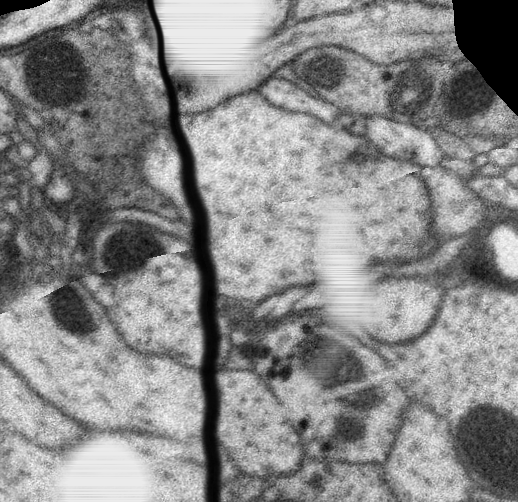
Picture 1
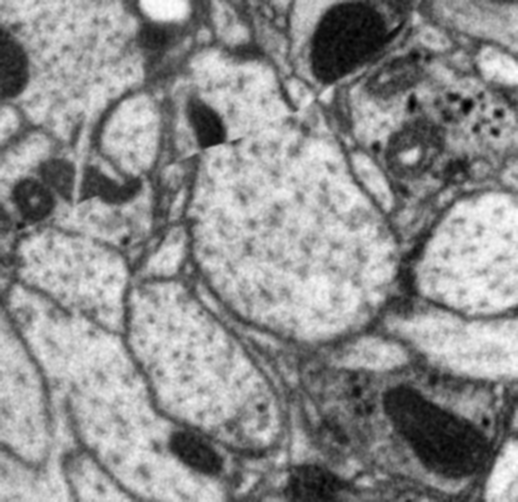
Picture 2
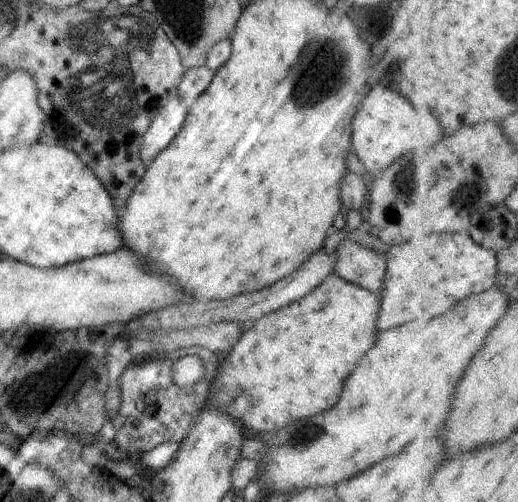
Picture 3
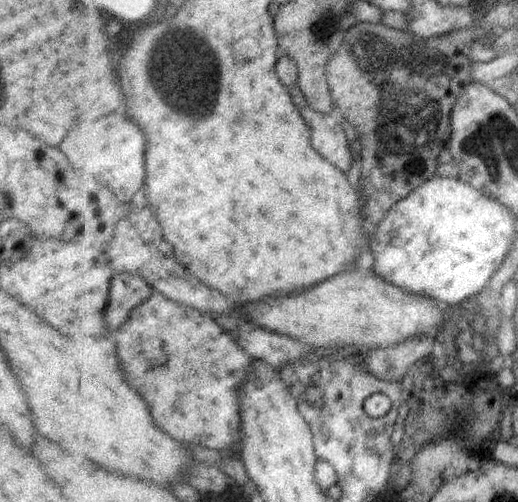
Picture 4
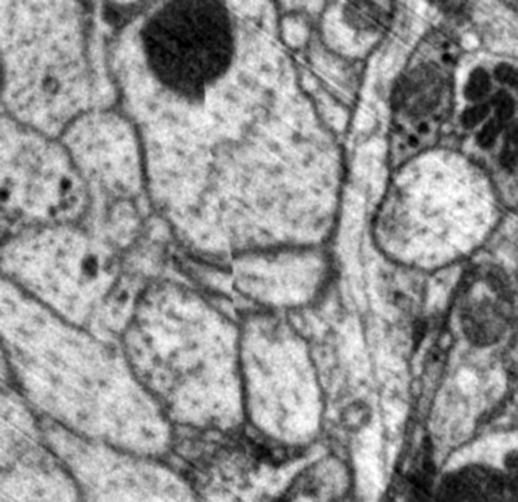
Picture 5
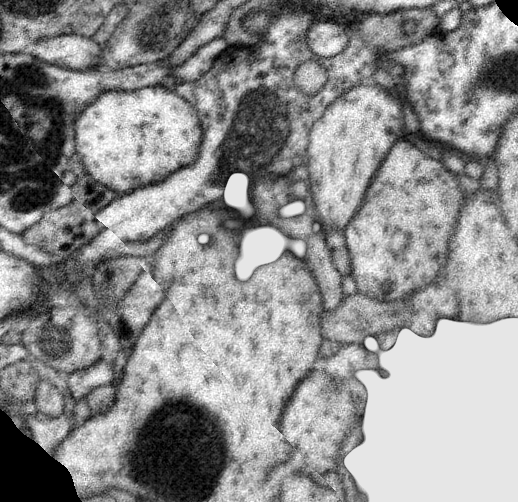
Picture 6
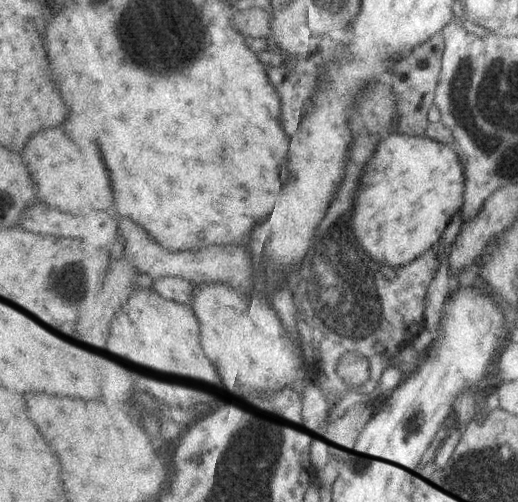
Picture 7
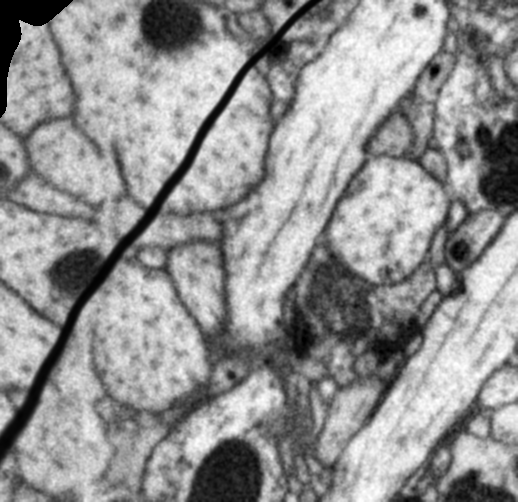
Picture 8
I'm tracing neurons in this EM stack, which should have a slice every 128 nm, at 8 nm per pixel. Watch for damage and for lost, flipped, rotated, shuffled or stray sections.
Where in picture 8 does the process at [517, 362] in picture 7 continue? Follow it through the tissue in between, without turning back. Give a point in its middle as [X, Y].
[508, 386]

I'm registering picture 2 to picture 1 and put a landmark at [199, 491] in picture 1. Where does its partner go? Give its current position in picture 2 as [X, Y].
[21, 381]

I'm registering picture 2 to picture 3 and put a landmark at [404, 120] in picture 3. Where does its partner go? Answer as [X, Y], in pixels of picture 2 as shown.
[101, 128]

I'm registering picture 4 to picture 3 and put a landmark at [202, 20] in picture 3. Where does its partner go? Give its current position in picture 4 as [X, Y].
[308, 43]

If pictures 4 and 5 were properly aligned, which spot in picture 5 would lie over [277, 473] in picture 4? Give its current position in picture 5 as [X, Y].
[295, 443]

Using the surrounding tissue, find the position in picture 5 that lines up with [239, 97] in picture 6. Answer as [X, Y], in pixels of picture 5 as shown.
[380, 310]

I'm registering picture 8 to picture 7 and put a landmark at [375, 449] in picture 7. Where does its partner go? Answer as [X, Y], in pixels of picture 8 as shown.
[359, 463]

